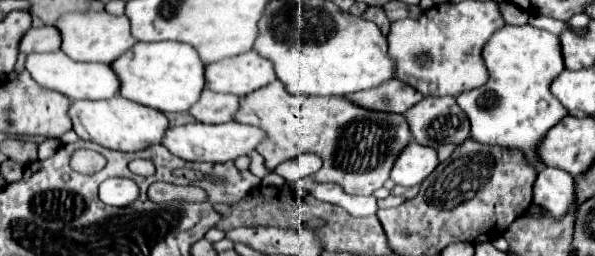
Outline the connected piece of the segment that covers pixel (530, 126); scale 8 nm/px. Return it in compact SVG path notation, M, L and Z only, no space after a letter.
M507 24L487 40L483 48L483 60L489 72L487 84L455 96L457 104L471 122L471 136L483 144L499 144L523 150L537 166L537 172L541 172L545 166L537 158L537 144L549 128L567 116L563 104L549 92L553 76L565 68L559 38L529 24Z

